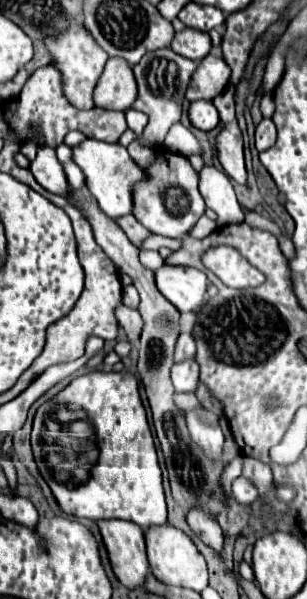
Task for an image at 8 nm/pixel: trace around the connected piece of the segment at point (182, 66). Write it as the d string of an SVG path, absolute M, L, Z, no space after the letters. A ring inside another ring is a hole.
M171 48L149 52L141 58L139 64L133 66L139 94L137 94L137 100L133 102L131 108L141 110L149 116L149 124L145 126L145 140L149 140L151 144L161 144L161 138L165 138L169 128L175 122L179 122L181 104L185 100L185 90L187 90L187 84L191 80L191 74L195 72L195 66L197 64L193 60L175 54ZM171 64L175 66L175 74L173 74L173 68L169 68Z

